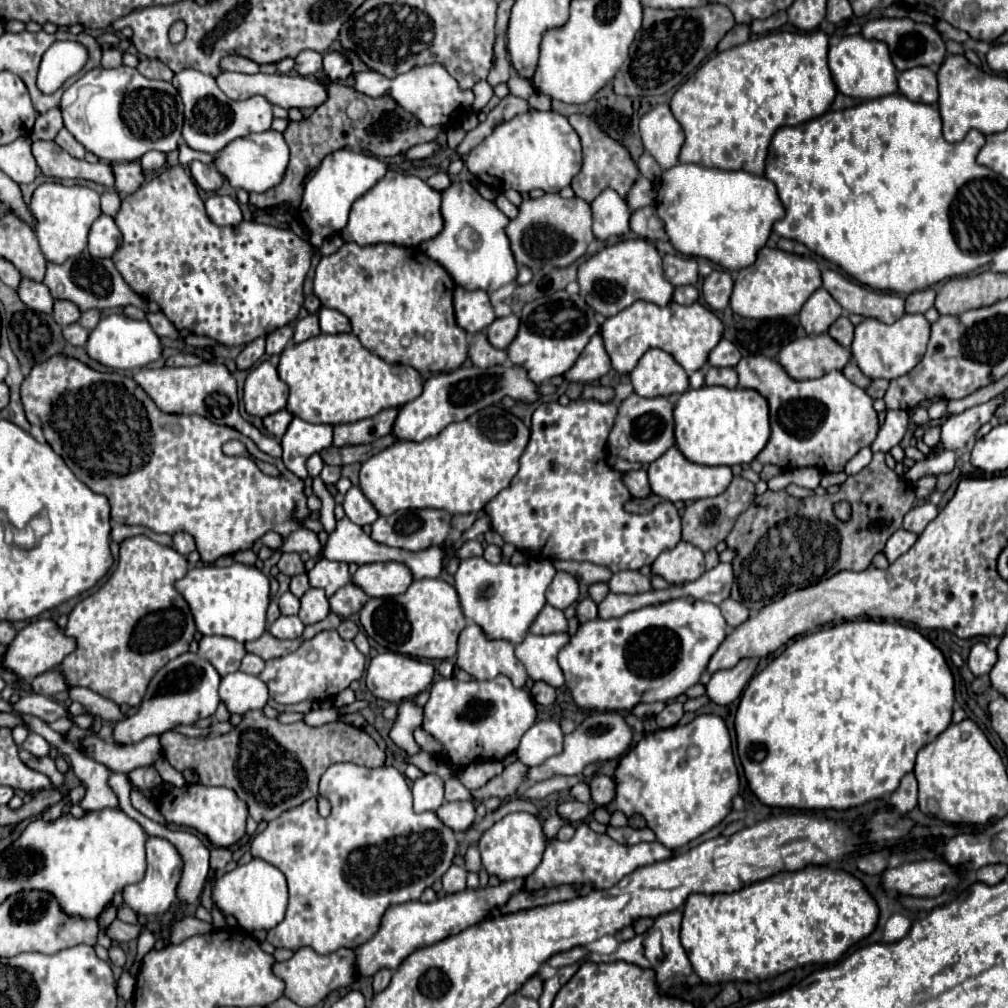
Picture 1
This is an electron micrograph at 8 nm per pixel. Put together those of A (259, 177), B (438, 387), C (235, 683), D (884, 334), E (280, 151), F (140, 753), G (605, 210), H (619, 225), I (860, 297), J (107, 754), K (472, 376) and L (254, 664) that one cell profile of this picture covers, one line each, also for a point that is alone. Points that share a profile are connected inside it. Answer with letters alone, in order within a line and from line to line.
A E
B K
C
D
F J
G H
I
L

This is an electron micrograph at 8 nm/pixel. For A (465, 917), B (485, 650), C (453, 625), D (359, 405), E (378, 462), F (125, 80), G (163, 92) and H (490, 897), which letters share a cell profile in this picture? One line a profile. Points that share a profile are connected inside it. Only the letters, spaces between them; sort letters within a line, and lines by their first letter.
A H
B
C
D
E
F G

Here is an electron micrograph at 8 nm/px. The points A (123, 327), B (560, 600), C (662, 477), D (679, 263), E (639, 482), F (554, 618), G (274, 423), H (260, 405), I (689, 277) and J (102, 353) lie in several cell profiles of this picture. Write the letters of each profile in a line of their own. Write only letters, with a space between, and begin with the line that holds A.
A J
B
C
D I
E
F
G
H

